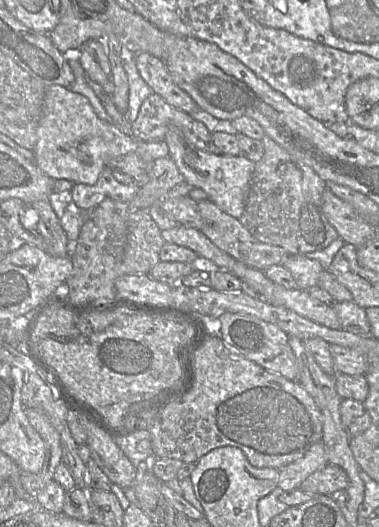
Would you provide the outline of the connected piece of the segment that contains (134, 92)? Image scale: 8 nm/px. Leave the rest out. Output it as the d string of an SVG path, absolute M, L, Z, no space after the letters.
M126 54L123 57L122 65L128 79L128 107L124 113L126 120L133 124L136 120L140 107L144 100L153 94L152 89L143 80L138 72L135 55L137 54Z

